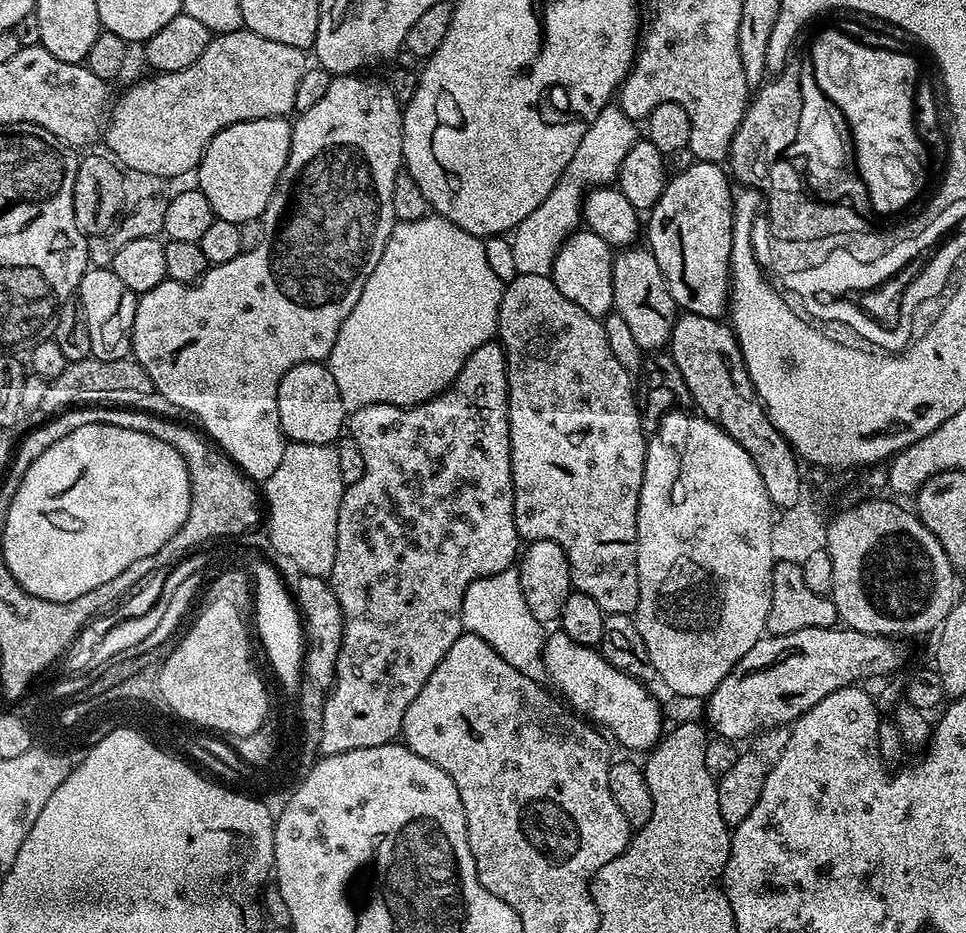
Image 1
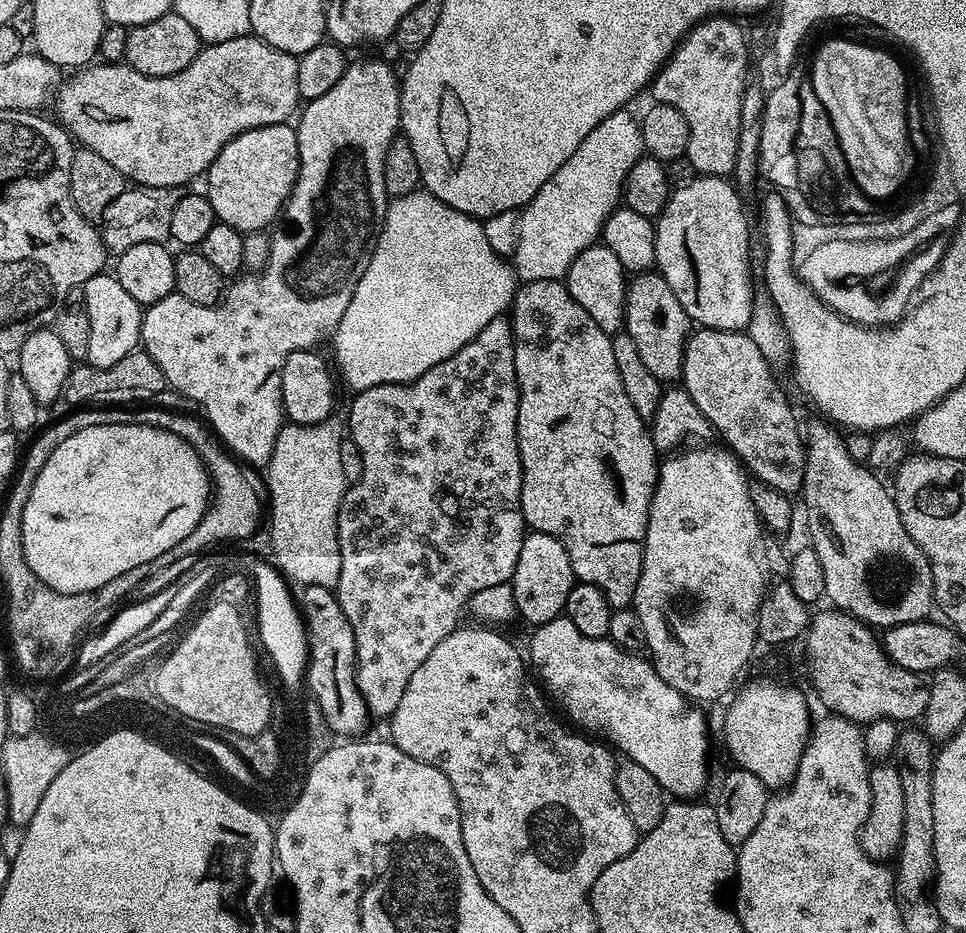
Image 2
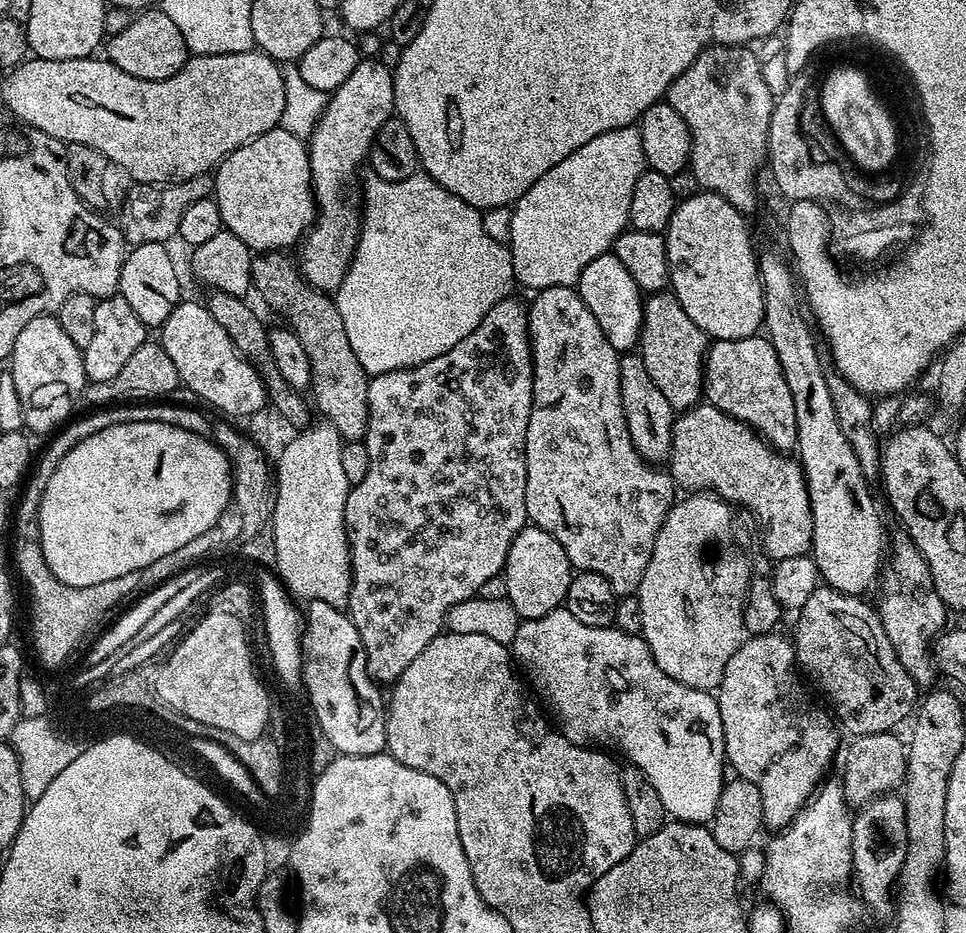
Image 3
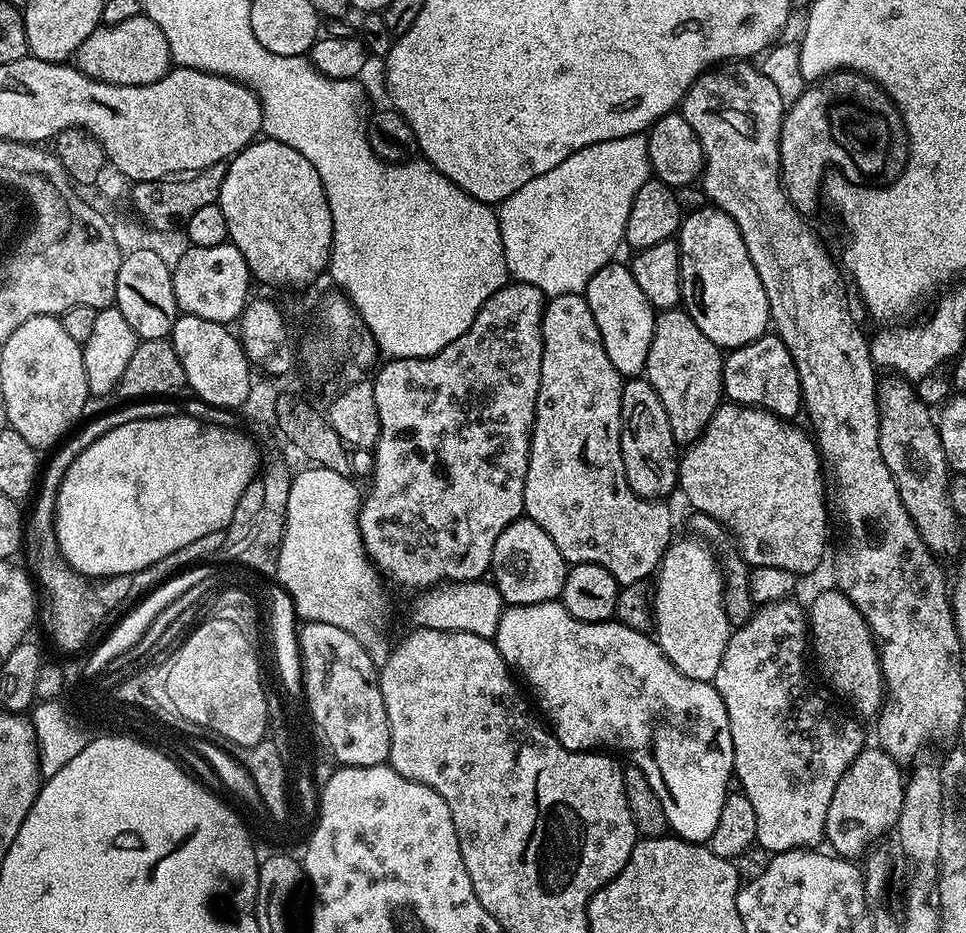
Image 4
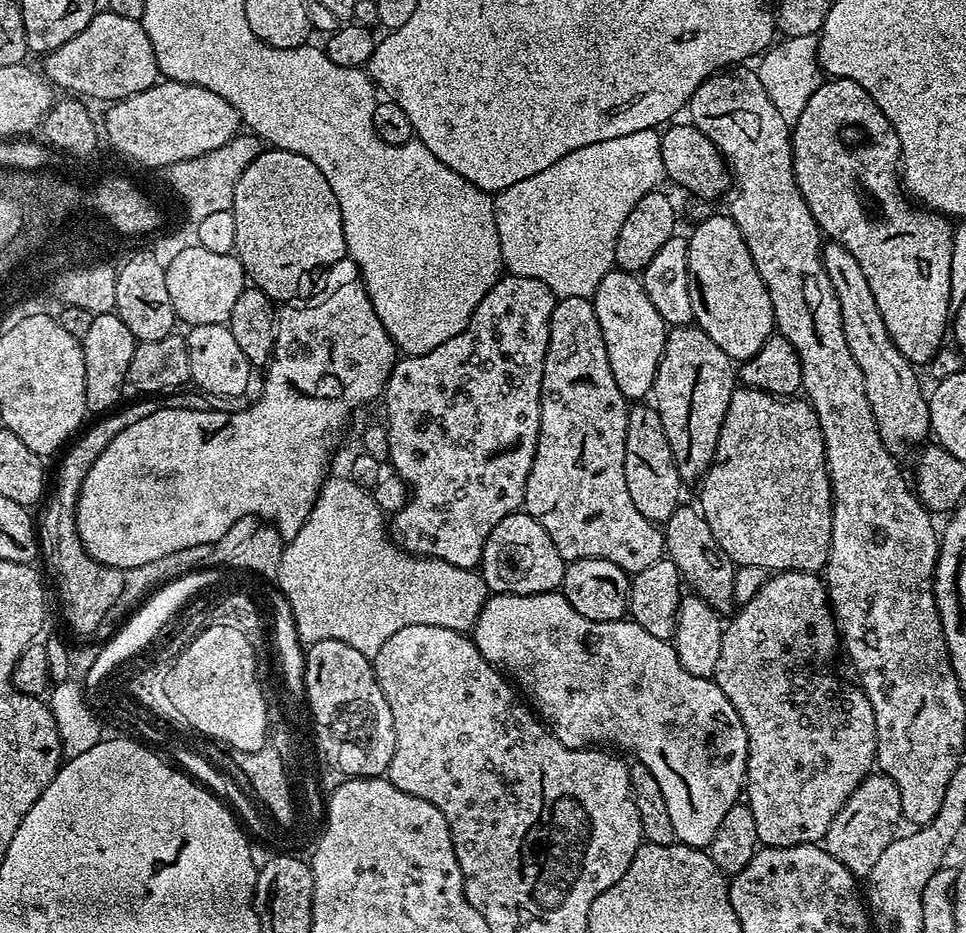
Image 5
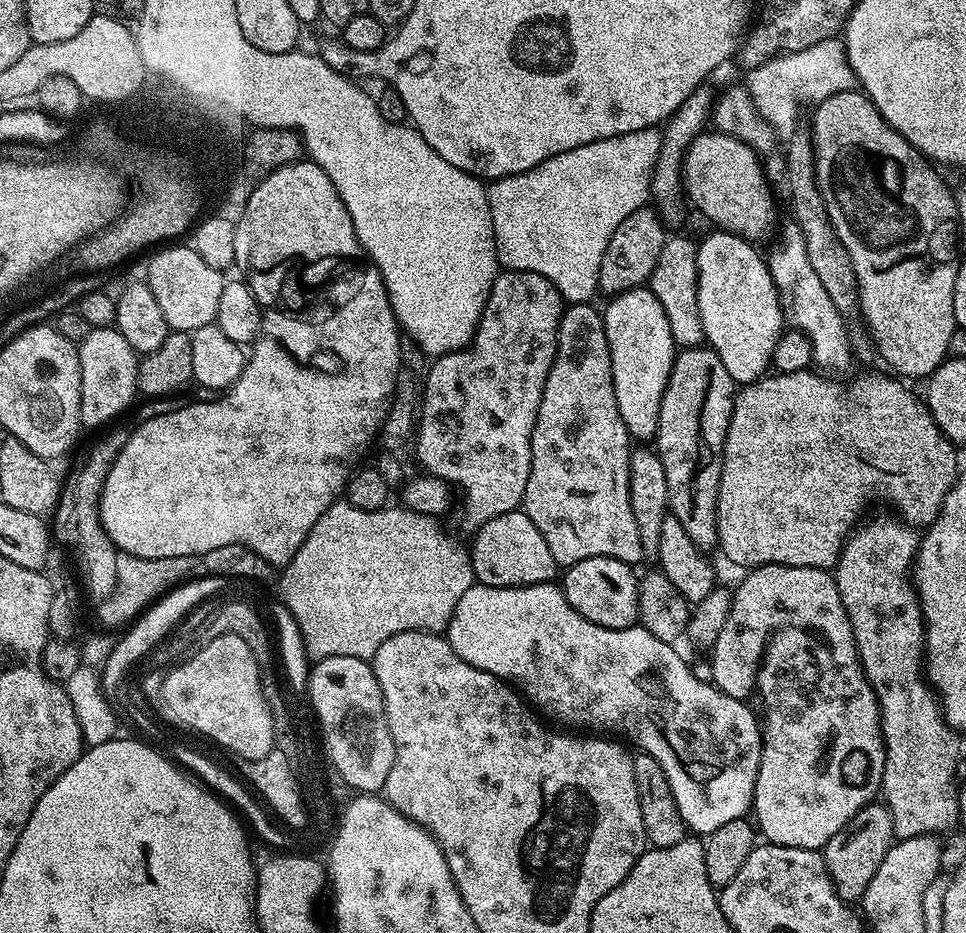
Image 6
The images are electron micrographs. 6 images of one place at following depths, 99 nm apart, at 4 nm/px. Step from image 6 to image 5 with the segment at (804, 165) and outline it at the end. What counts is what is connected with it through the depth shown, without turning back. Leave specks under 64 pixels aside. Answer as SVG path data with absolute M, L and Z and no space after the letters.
M828 242L821 247L820 261L826 270L826 278L830 278L830 286L834 286L834 298L838 298L838 310L842 314L842 334L846 334L846 346L850 346L850 354L854 354L854 362L858 362L858 370L862 370L866 398L870 402L870 410L874 414L878 434L890 455L903 457L903 452L910 451L915 444L923 445L925 443L923 440L929 439L932 423L926 388L924 392L919 378L916 377L917 369L894 346L886 330L886 322L882 322L882 310L878 310L878 302L874 302L874 290L870 290L870 282L866 282L866 274L862 274L862 266L858 266L858 258L854 258L854 254L846 250L846 246Z

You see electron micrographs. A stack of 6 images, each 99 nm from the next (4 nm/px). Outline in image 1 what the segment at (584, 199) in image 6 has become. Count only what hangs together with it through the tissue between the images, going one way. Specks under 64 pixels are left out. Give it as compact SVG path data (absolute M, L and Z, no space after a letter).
M615 103L607 104L602 114L590 122L590 130L586 130L582 142L578 142L578 150L574 150L574 158L570 158L554 190L546 194L546 202L542 202L542 206L538 206L538 210L533 210L528 217L522 218L522 222L511 233L517 273L543 276L551 273L556 251L581 227L586 193L593 186L611 185L619 177L622 162L626 154L630 154L630 146L637 142L636 128L637 121L632 120Z

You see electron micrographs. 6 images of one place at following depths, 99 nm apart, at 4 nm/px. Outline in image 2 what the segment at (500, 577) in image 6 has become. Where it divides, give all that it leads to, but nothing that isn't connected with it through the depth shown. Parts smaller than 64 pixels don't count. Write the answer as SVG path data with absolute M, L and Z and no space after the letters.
M529 531L522 542L522 550L518 554L518 566L514 566L511 581L516 603L516 615L529 626L545 624L562 615L566 606L566 598L570 598L570 590L577 583L572 573L570 558L558 542L550 534Z

